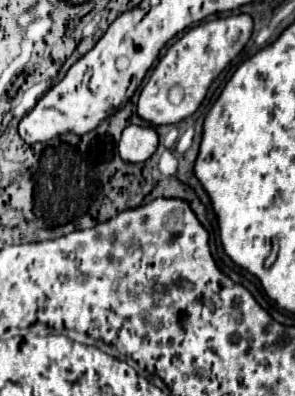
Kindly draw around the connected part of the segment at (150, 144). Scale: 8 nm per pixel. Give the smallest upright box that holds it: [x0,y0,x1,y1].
[118,126,158,162]

